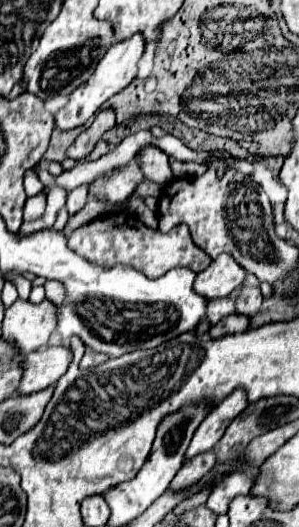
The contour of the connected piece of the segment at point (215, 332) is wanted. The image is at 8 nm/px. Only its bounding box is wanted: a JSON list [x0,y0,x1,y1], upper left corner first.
[210,314,250,338]

